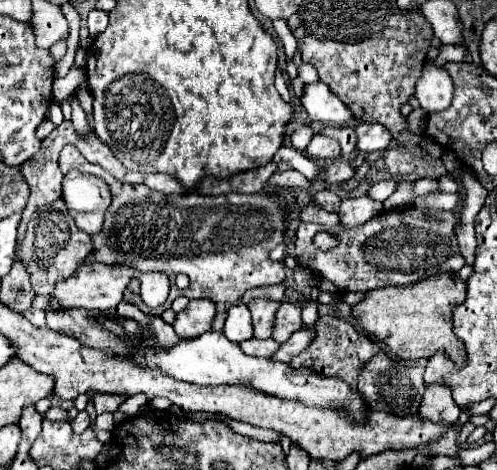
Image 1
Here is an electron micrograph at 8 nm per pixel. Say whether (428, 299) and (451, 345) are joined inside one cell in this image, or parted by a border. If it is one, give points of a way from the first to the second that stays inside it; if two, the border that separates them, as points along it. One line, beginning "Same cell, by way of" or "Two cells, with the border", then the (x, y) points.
Same cell, by way of (435, 328)

